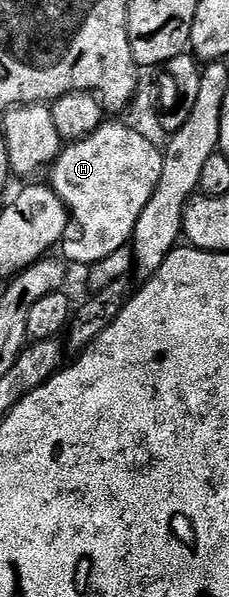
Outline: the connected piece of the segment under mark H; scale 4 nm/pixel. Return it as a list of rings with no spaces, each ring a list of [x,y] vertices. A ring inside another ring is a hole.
[[[112,121],[102,123],[99,130],[87,136],[86,139],[70,142],[50,168],[49,185],[64,201],[75,227],[81,230],[77,236],[66,238],[61,245],[62,258],[70,264],[97,264],[110,257],[116,250],[130,246],[139,217],[143,209],[147,209],[147,201],[151,201],[159,185],[165,160],[162,148],[147,141],[136,126],[130,126],[125,123],[112,123]]]

